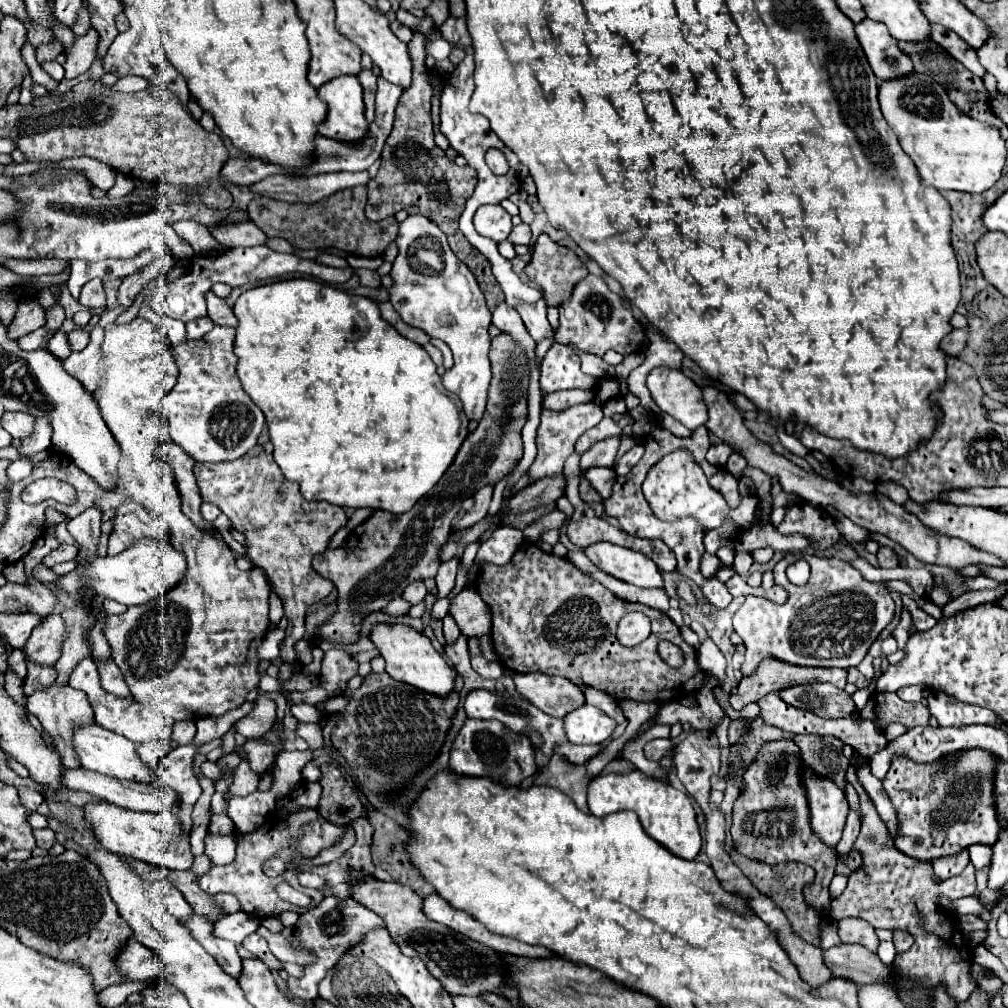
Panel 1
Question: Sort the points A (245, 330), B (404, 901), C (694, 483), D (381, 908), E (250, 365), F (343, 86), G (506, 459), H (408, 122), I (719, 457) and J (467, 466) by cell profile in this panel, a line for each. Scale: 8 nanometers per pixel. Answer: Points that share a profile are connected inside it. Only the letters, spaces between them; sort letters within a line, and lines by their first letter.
A E
B D
C
F
G J
H
I

